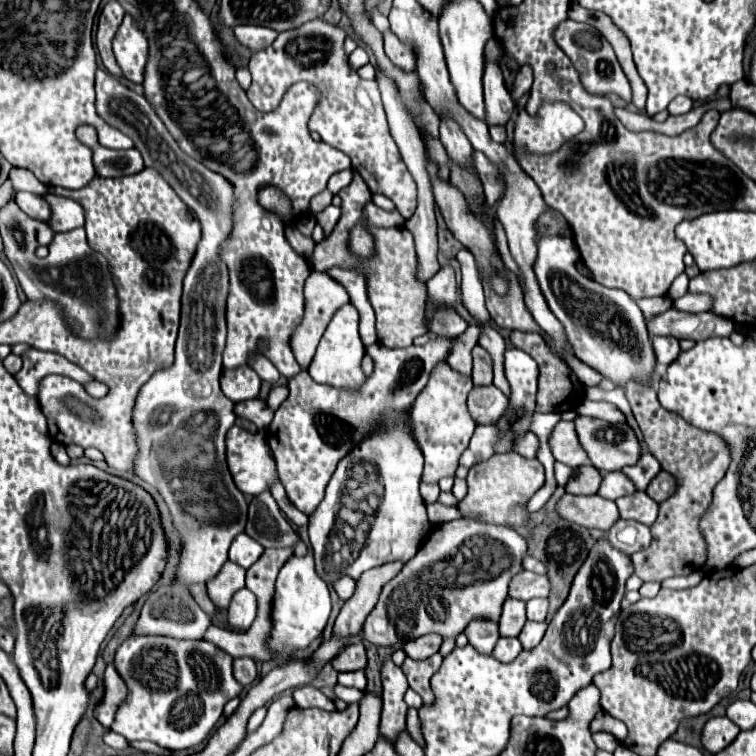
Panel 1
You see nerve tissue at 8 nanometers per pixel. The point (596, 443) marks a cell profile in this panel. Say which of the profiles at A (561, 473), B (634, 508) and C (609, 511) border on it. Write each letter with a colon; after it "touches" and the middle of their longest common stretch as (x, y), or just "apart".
A: apart
B: apart
C: apart

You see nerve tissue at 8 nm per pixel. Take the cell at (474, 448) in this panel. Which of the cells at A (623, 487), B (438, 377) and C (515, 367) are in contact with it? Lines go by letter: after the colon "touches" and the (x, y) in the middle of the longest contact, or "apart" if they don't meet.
A: apart
B: touches (468, 444)
C: touches (495, 439)

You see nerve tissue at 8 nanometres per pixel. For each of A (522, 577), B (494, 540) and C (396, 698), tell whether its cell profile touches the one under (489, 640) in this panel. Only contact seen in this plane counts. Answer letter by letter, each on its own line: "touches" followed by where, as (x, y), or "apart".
A: apart
B: touches (480, 619)
C: apart

